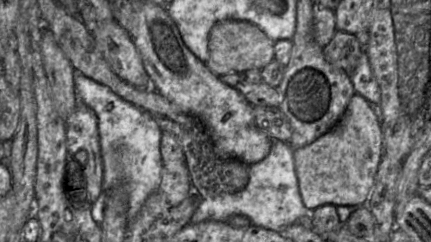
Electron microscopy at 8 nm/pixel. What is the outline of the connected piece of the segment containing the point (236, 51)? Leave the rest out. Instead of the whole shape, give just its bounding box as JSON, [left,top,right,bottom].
[206,20,274,76]

